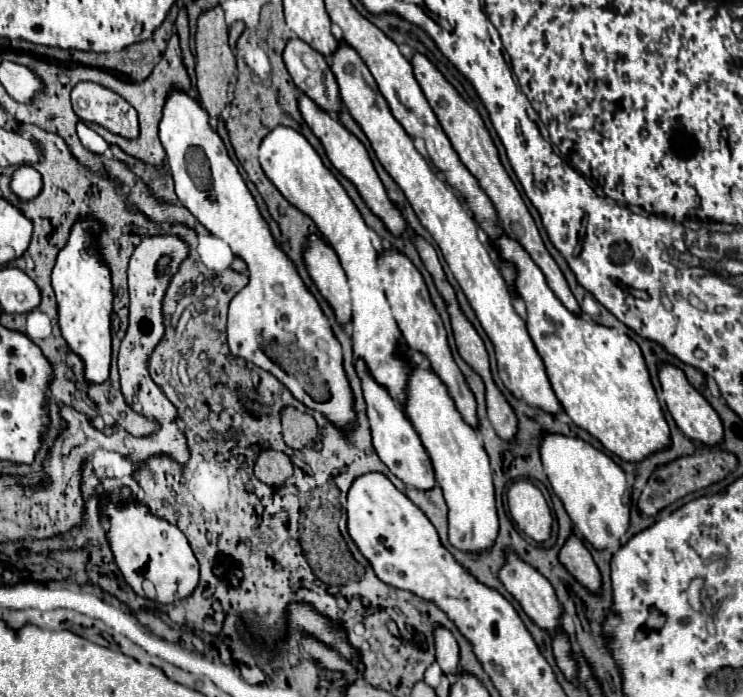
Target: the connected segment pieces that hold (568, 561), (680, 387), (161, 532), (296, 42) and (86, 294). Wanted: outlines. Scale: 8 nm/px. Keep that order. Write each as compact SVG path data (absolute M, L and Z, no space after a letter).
M572 536L566 542L566 546L558 554L558 560L590 594L602 594L600 570L578 536Z
M664 364L660 368L660 384L662 384L662 394L666 400L666 406L686 438L690 438L692 442L702 442L706 446L716 446L722 442L722 420L718 418L714 408L706 402L706 398L690 386L690 382L686 380L686 376L680 368Z
M112 494L98 504L98 514L108 518L106 538L114 554L114 562L120 568L126 584L136 594L140 594L140 584L144 578L154 584L158 602L162 604L170 604L192 594L192 590L198 586L198 560L178 526L154 516L142 502L140 508L128 508L126 504L122 506L122 500Z
M292 38L284 50L286 68L296 84L296 88L314 100L324 112L340 114L342 100L338 92L336 78L322 54L312 50L300 38Z
M94 220L74 224L70 232L70 240L60 250L56 266L52 270L52 288L56 292L56 304L58 304L58 326L68 348L84 362L84 380L88 384L102 384L108 380L110 374L110 314L112 314L112 298L114 298L112 280L108 266L102 262L96 250L94 238L88 238L88 232L98 232L98 230L100 226Z

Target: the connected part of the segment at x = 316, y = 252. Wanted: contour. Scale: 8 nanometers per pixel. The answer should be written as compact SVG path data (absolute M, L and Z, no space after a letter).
M312 234L308 238L304 260L314 284L334 308L336 320L342 324L350 322L350 290L336 252L320 236Z

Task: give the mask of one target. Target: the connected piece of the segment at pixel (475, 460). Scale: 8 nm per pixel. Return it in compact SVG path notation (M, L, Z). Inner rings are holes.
M412 366L408 384L408 404L404 410L416 428L424 448L432 458L436 482L442 488L448 506L448 540L454 548L482 554L490 550L498 536L498 516L494 502L492 470L488 466L488 454L478 432L468 426L442 384L442 380L428 368Z

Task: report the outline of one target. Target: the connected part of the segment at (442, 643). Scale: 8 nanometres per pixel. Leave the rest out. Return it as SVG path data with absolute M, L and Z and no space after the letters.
M438 626L434 630L434 646L436 646L436 662L440 664L444 674L456 672L458 670L458 662L460 662L460 652L458 652L458 644L454 634L444 628Z

